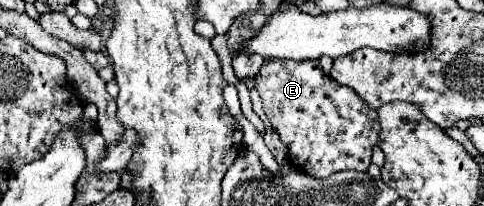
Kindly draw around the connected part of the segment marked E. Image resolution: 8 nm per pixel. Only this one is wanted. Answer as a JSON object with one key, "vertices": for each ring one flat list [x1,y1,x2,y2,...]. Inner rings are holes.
{"vertices":[[272,59,256,75,256,89,264,99,264,113,288,147,290,161,316,179,328,179,338,171,368,171,372,149,378,143,378,113,370,109,350,87,340,87,322,73,314,59]]}

